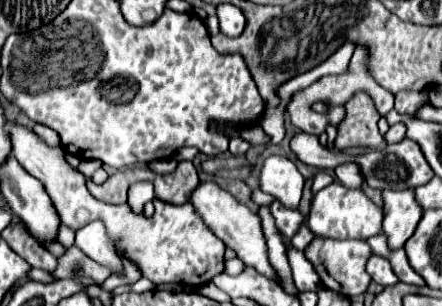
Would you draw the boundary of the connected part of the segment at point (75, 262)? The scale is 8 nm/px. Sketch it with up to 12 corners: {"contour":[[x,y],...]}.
{"contour":[[72,247],[58,259],[54,277],[90,277],[102,283],[110,273]]}

